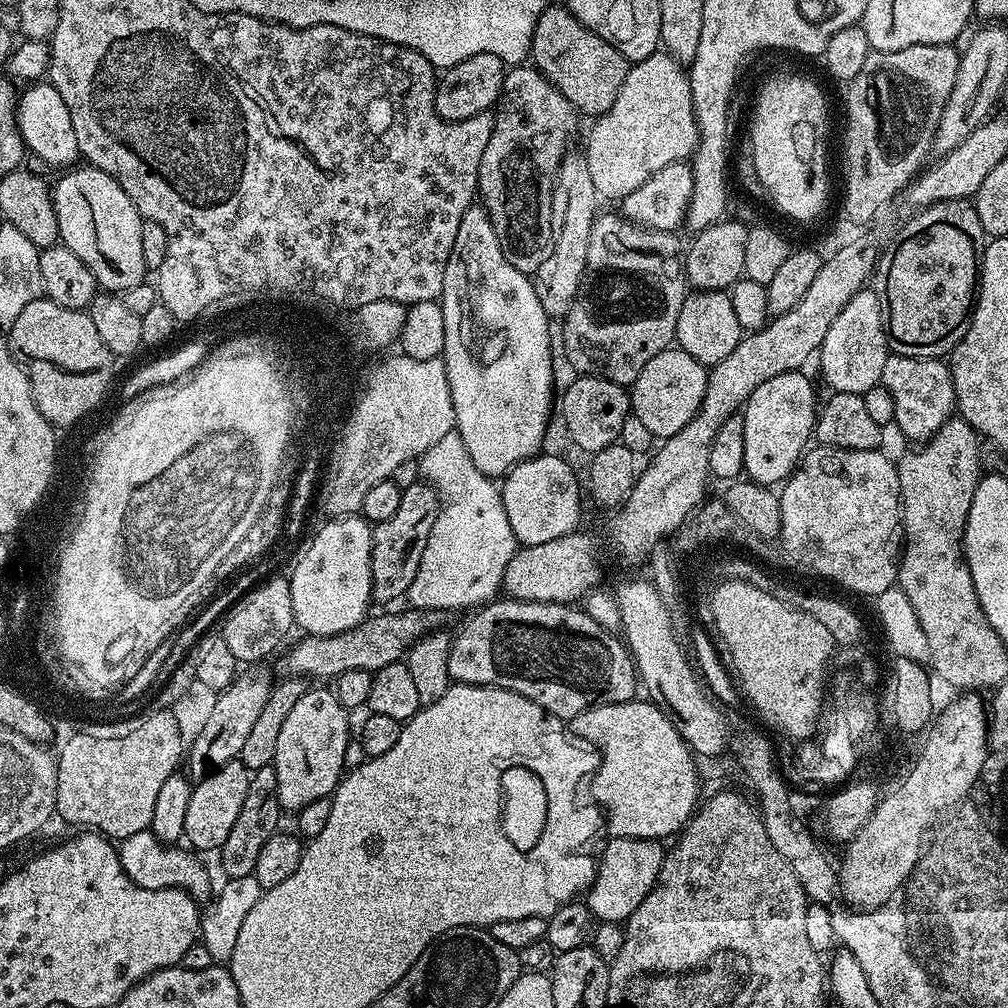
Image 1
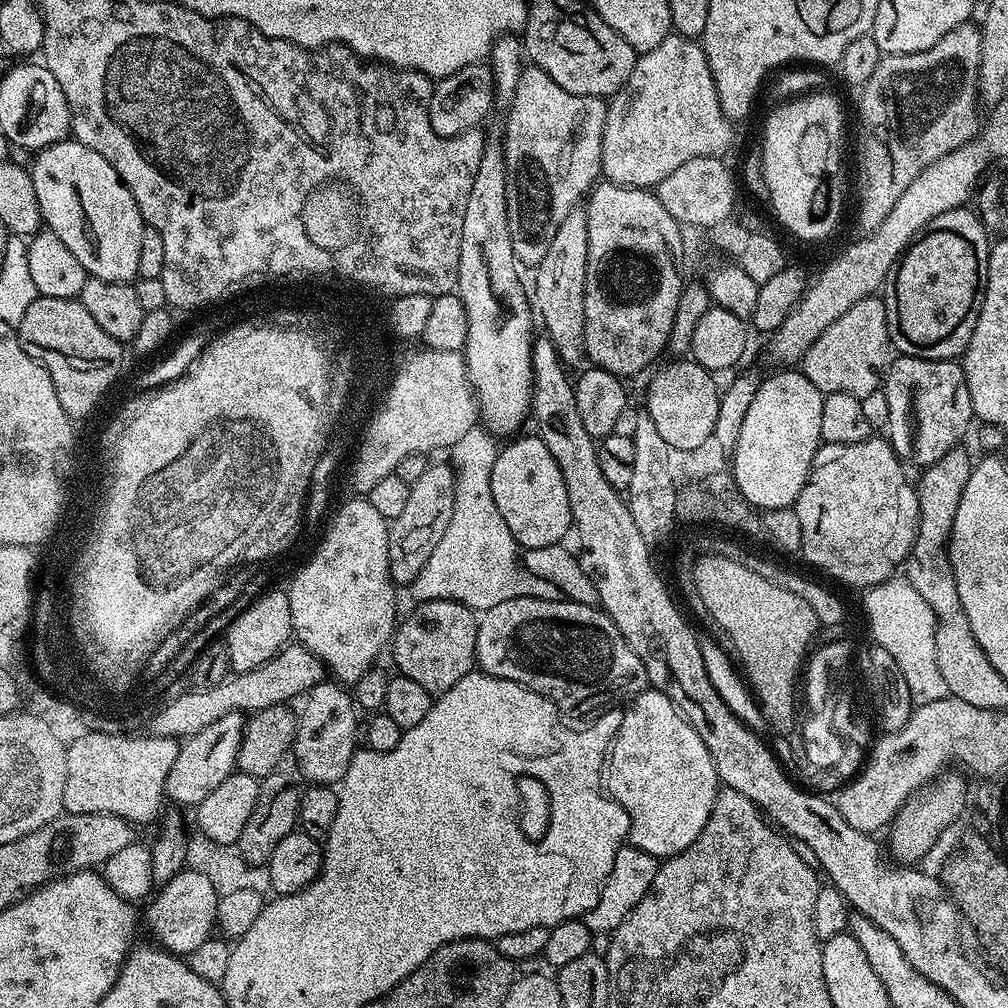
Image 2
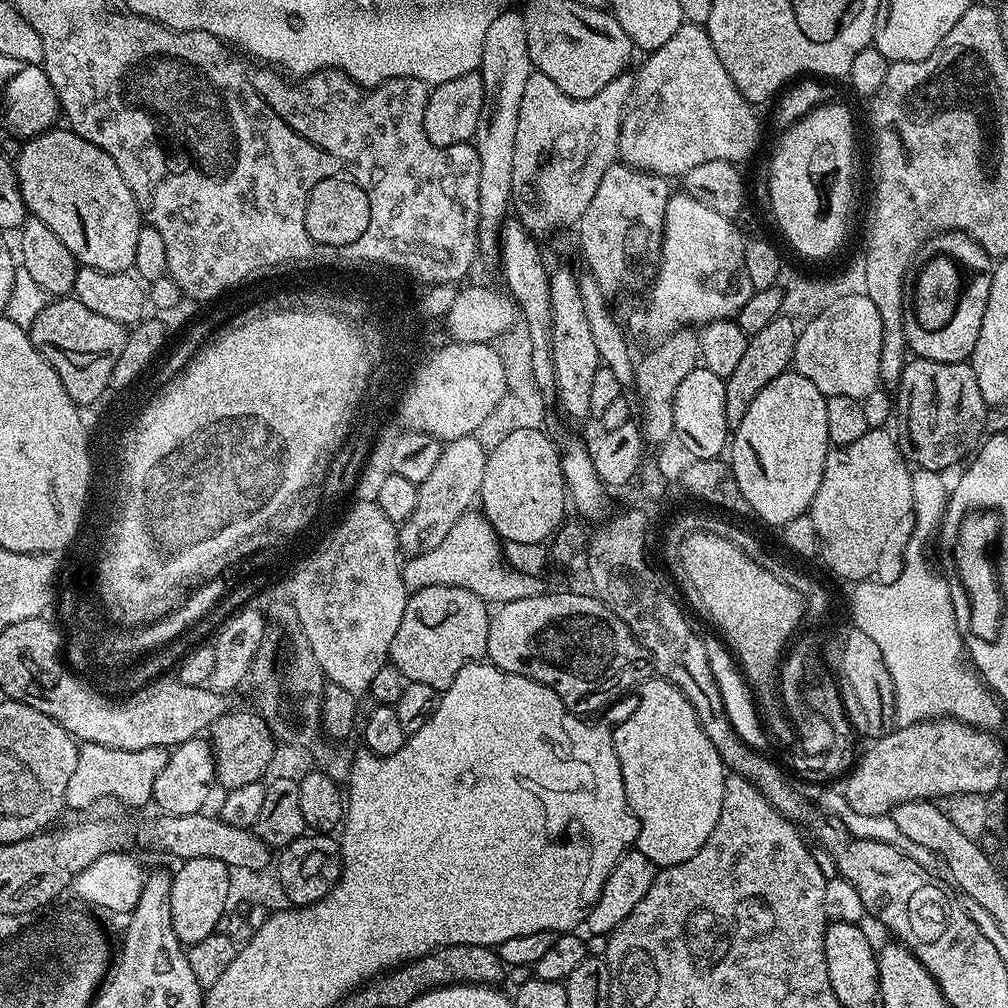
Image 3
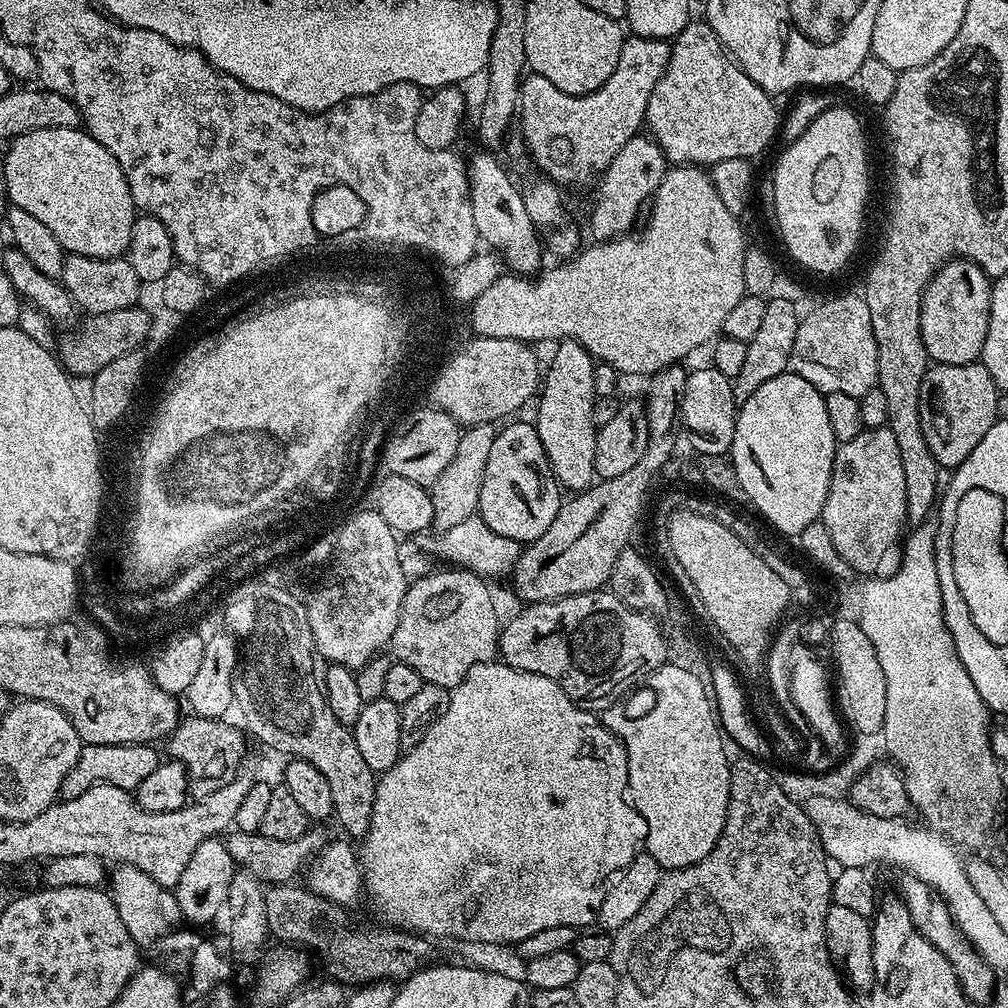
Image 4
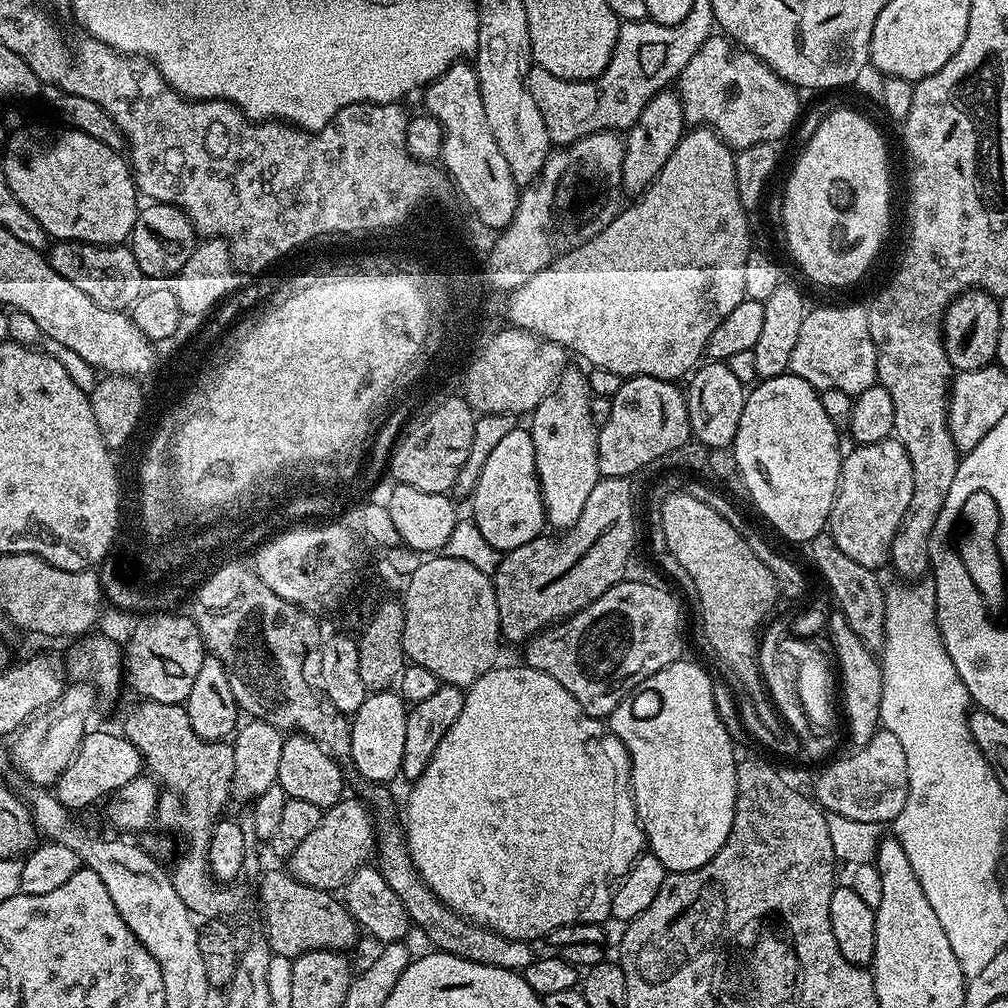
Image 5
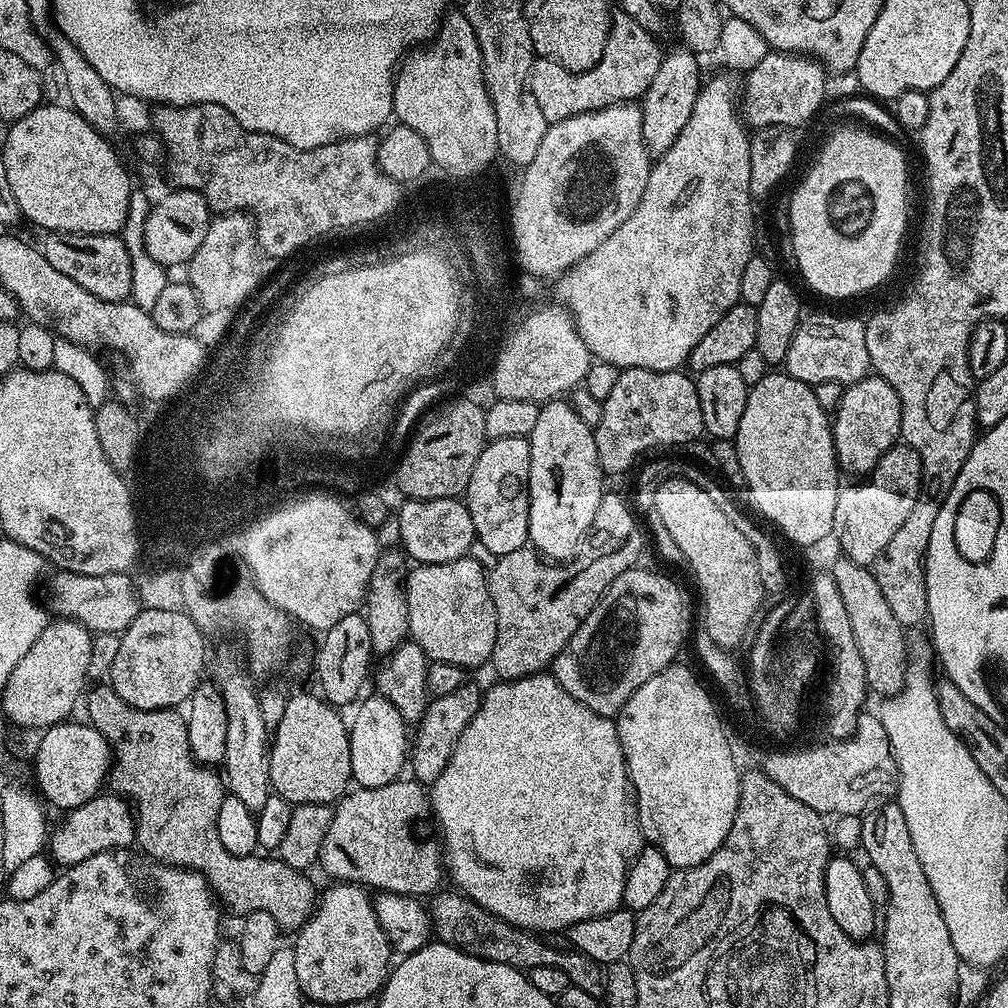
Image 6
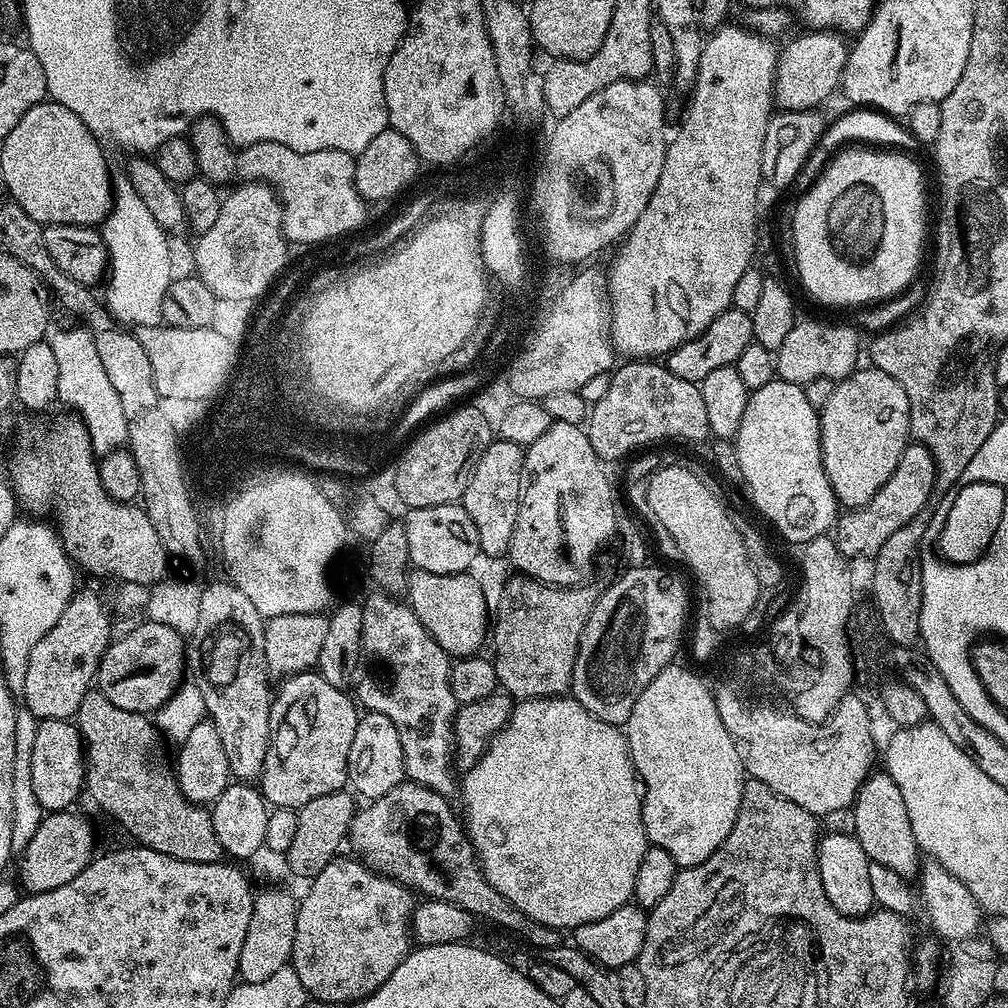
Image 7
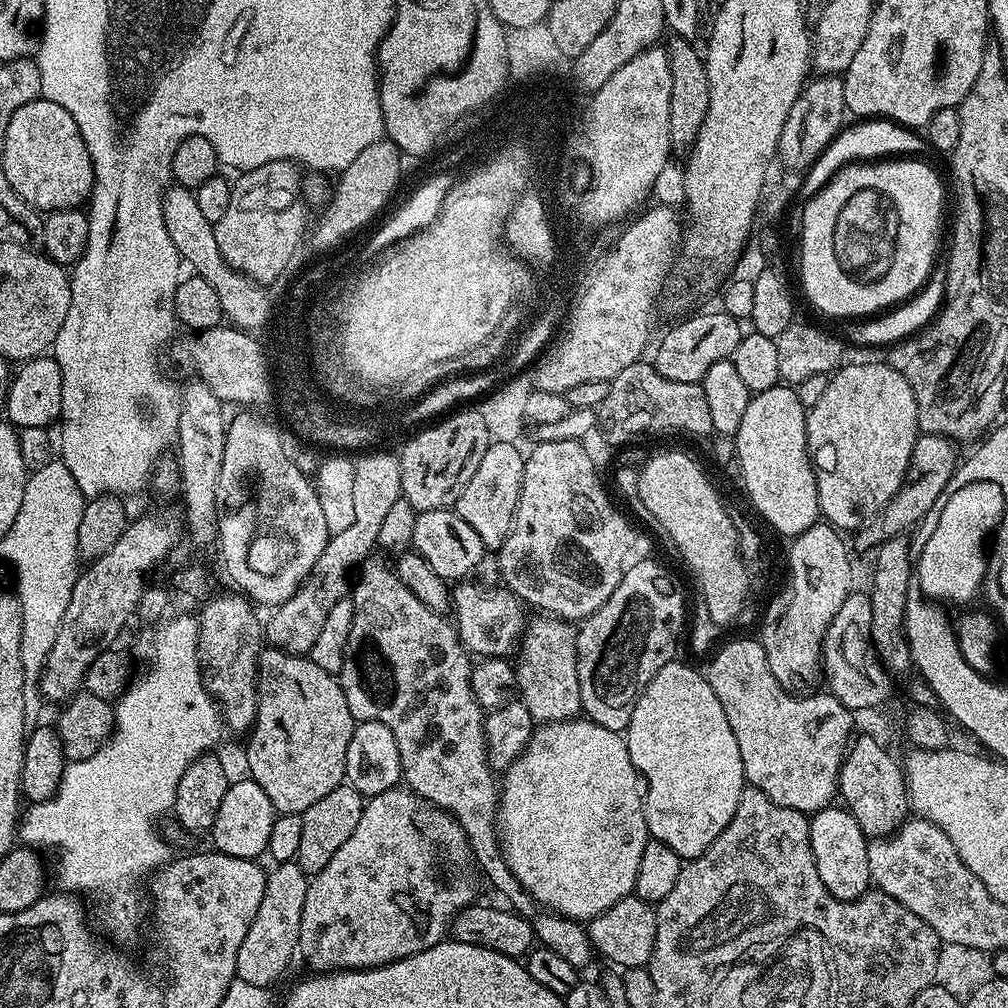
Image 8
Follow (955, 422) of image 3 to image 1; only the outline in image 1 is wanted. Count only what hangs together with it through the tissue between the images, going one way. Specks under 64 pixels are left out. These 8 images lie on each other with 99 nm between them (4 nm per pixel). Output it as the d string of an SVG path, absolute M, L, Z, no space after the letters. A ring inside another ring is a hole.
M889 354L886 366L882 366L882 387L890 390L890 398L894 398L894 424L908 440L923 442L929 440L948 420L953 419L956 412L956 395L952 381L952 369L943 359L918 358L917 356L897 356Z

